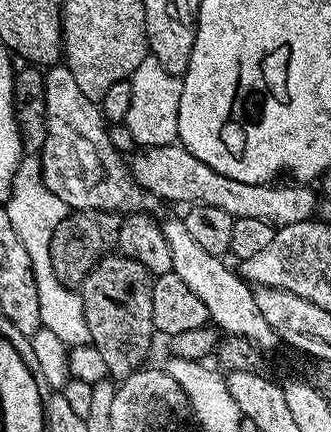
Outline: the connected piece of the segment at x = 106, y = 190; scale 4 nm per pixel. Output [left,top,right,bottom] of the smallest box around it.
[39,62,146,214]

